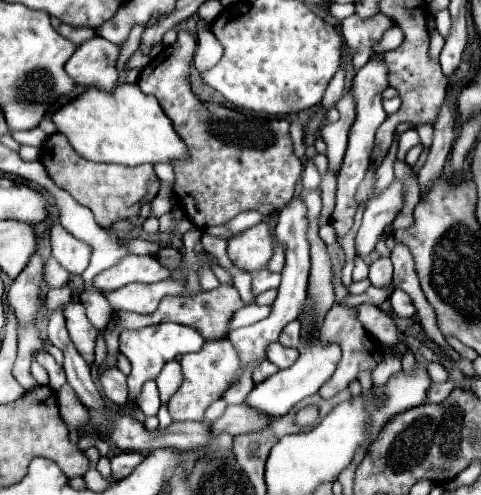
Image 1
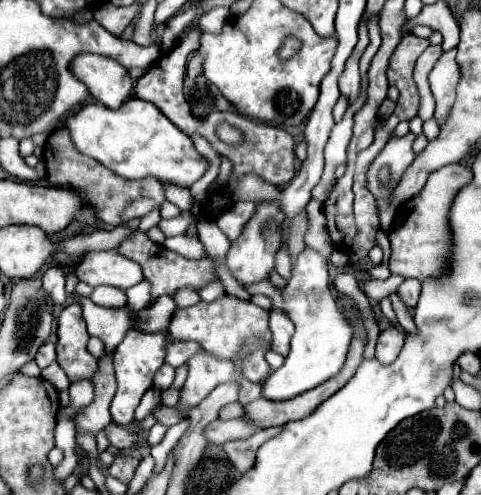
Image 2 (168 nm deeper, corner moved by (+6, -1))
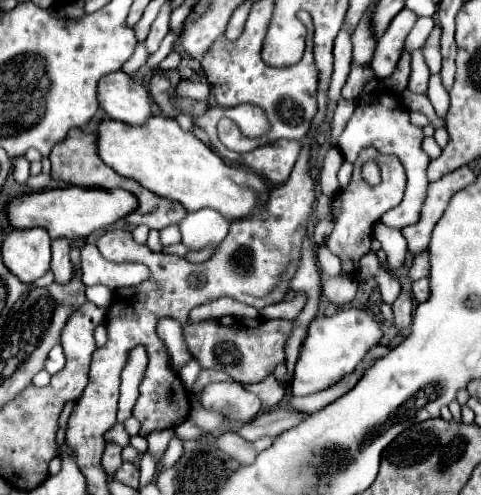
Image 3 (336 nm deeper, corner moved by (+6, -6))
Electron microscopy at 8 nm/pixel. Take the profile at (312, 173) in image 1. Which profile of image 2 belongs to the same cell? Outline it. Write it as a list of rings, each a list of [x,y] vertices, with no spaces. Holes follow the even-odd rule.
[[[311,199],[307,205],[307,215],[309,215],[309,231],[305,235],[305,243],[309,249],[321,253],[321,257],[325,257],[325,263],[329,263],[329,255],[335,247],[325,229],[325,217],[321,211],[321,203]]]

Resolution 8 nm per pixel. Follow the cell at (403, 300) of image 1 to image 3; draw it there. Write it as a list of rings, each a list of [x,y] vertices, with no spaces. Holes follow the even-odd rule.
[[[421,278],[421,280],[413,282],[411,294],[413,294],[415,302],[425,302],[425,296],[429,296],[429,280],[427,278]]]

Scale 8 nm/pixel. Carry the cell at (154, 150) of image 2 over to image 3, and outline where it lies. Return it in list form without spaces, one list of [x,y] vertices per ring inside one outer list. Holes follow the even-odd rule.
[[[149,116],[141,126],[129,126],[119,120],[105,118],[97,124],[99,158],[119,176],[133,178],[157,196],[171,198],[187,212],[215,208],[227,220],[241,220],[259,210],[259,200],[267,200],[269,184],[255,172],[227,166],[209,146],[185,132],[175,120]]]

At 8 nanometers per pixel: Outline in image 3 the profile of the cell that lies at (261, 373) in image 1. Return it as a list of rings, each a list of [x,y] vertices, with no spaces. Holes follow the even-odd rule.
[[[223,316],[217,320],[187,322],[183,326],[183,338],[201,368],[215,368],[227,372],[241,384],[255,384],[269,376],[277,364],[285,362],[285,340],[291,332],[291,320],[267,320],[267,318],[243,318]]]

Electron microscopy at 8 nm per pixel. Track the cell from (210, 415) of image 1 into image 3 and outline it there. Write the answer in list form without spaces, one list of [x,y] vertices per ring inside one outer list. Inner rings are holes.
[[[185,420],[181,426],[177,426],[175,436],[181,438],[181,440],[193,440],[193,438],[201,436],[201,430],[197,426],[193,426],[189,420]]]

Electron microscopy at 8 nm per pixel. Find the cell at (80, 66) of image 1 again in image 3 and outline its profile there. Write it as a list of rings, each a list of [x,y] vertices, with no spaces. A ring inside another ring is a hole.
[[[121,70],[101,78],[97,100],[109,118],[133,126],[143,124],[153,114],[153,100],[147,88]]]

